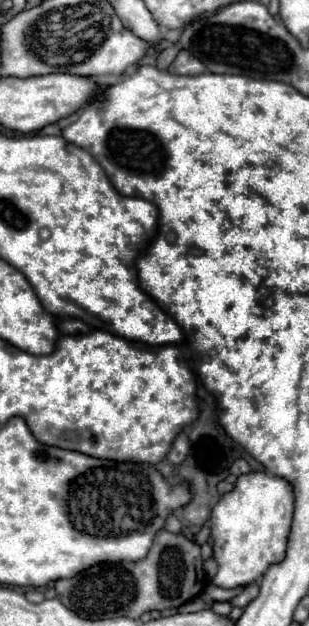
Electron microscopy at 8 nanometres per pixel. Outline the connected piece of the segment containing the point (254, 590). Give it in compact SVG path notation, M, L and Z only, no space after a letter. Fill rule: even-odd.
M249 584L243 588L243 592L230 601L233 607L245 608L255 596L259 594L259 584Z

